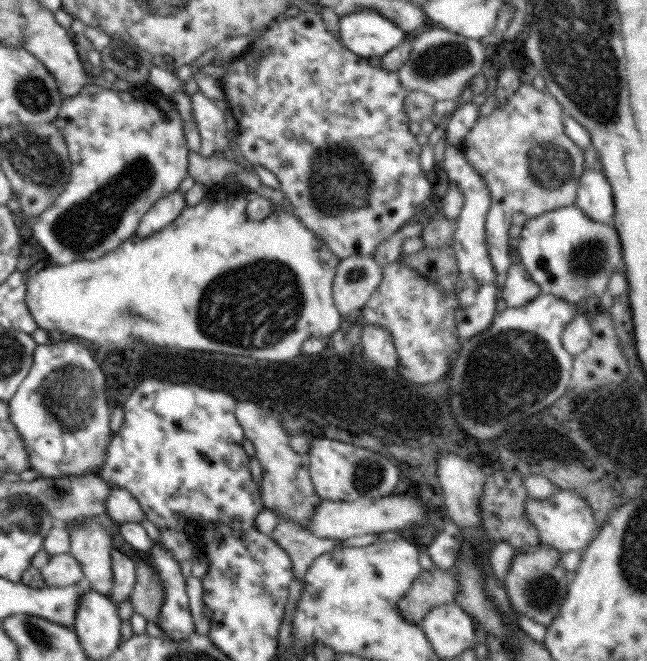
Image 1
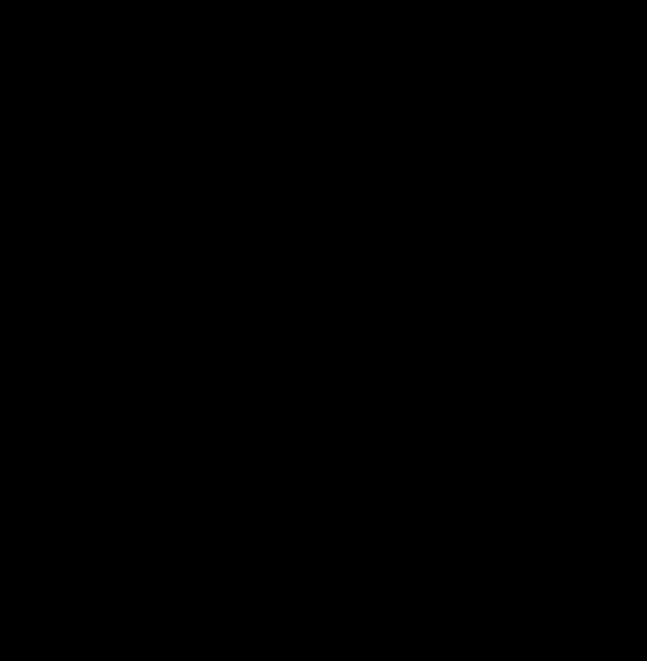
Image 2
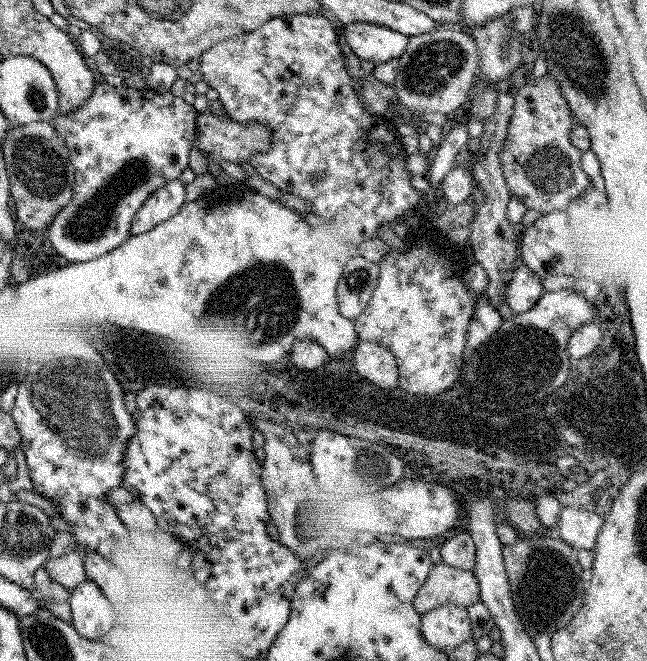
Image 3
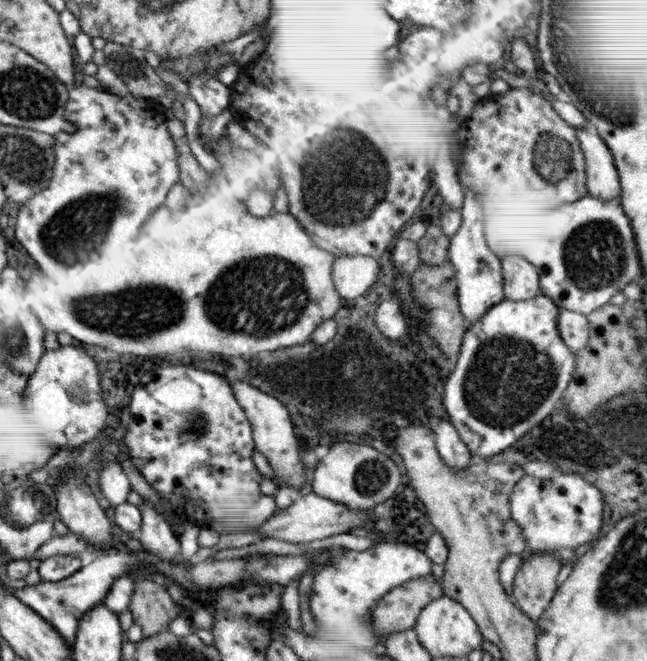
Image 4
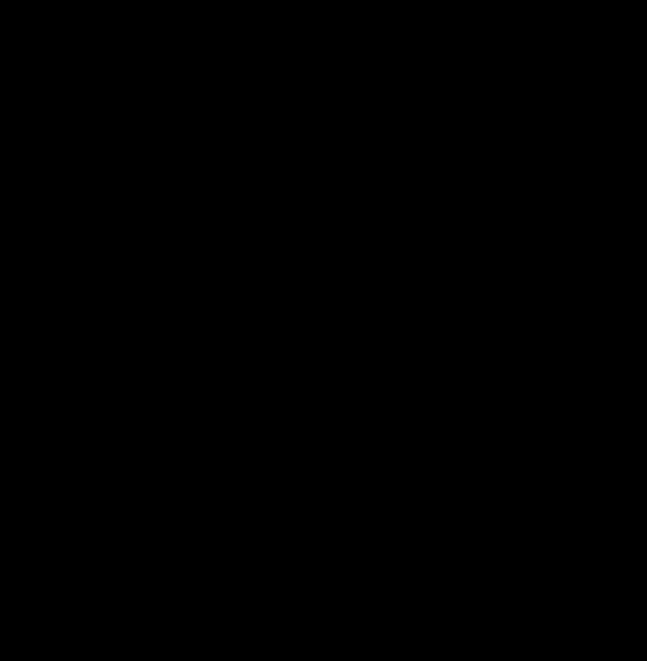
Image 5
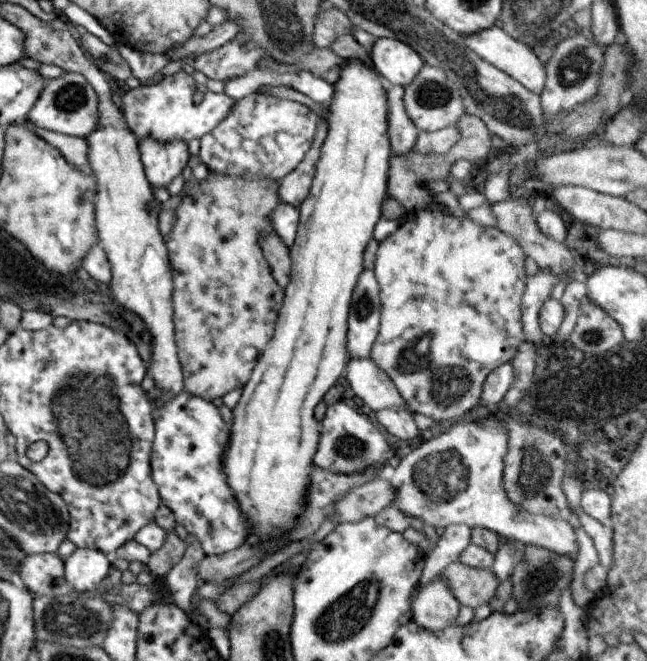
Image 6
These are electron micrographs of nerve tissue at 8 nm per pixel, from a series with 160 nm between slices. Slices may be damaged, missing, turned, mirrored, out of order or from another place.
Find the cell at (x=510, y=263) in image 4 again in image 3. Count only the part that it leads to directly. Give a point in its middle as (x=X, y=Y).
(x=526, y=289)

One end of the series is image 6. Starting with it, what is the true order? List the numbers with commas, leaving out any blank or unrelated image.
6, 3, 1, 4

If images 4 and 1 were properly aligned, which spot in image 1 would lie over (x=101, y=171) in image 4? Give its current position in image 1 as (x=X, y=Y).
(x=107, y=167)

